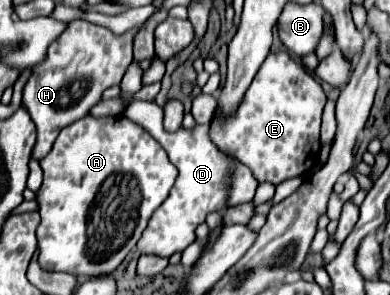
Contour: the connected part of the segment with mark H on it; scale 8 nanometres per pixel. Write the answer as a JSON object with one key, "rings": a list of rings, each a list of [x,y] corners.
{"rings":[[[73,20],[51,42],[45,60],[33,66],[31,76],[23,86],[23,104],[37,126],[33,158],[45,158],[59,132],[87,116],[87,112],[101,100],[101,94],[109,86],[121,82],[127,66],[133,62],[133,40],[137,32],[139,28],[133,28],[125,34],[113,34],[109,28]]]}

